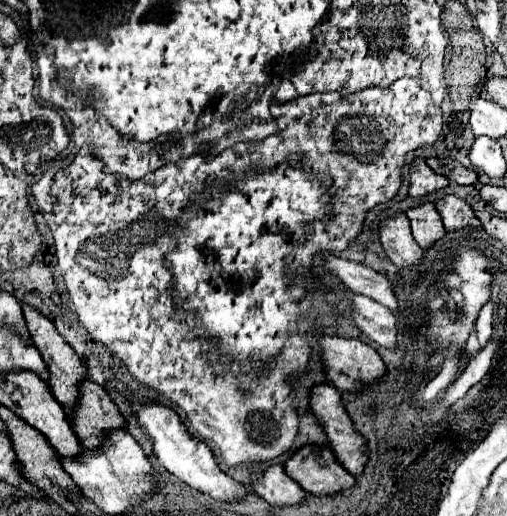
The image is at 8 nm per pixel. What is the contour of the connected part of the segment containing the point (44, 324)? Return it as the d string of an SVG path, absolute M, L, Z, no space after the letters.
M22 306L24 316L26 316L26 324L28 324L28 332L34 338L34 346L38 348L38 352L42 354L44 362L50 368L50 390L52 396L62 404L62 406L74 406L74 402L78 402L78 382L82 382L82 378L88 378L86 372L86 362L74 352L74 348L70 344L64 342L64 338L56 332L54 324L44 318L42 314L38 314L38 310L34 310L32 306Z

